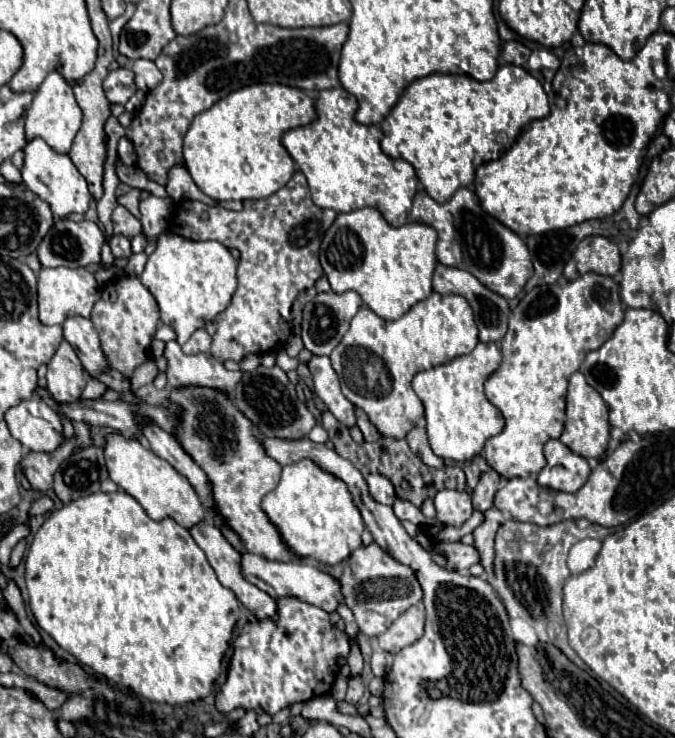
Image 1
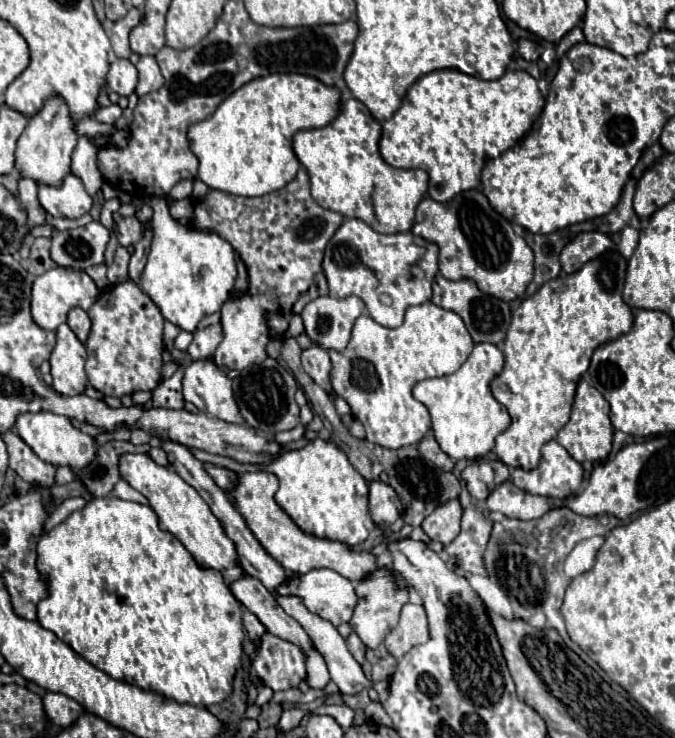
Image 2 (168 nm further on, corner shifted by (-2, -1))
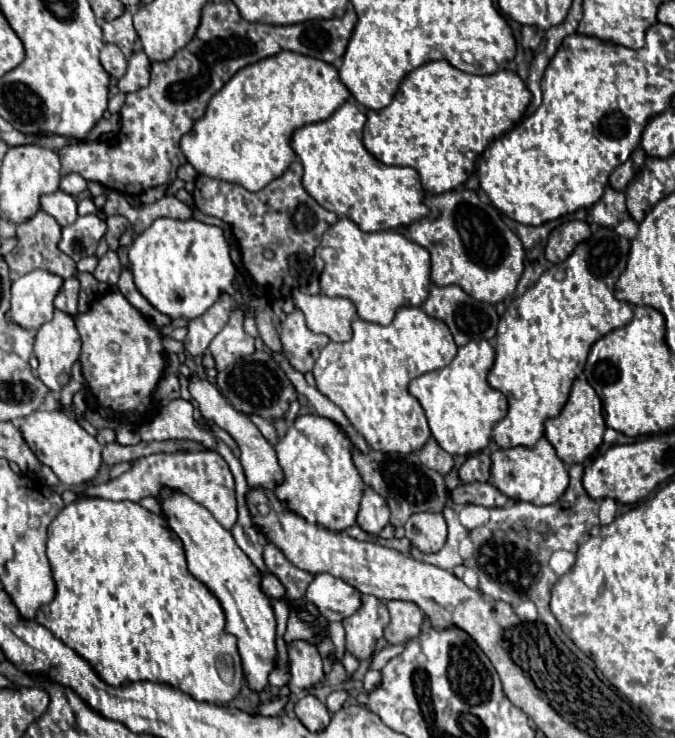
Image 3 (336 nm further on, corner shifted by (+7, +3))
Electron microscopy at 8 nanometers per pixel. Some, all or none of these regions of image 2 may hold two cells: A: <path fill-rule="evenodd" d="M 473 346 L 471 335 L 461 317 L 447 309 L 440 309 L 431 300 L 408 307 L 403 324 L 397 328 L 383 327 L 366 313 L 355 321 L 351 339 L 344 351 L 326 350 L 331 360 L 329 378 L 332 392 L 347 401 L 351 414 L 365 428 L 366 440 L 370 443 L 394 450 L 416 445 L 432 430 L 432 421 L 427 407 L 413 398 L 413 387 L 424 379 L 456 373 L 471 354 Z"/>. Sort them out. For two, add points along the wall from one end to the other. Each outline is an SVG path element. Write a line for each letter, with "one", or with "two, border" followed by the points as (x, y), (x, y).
A: one

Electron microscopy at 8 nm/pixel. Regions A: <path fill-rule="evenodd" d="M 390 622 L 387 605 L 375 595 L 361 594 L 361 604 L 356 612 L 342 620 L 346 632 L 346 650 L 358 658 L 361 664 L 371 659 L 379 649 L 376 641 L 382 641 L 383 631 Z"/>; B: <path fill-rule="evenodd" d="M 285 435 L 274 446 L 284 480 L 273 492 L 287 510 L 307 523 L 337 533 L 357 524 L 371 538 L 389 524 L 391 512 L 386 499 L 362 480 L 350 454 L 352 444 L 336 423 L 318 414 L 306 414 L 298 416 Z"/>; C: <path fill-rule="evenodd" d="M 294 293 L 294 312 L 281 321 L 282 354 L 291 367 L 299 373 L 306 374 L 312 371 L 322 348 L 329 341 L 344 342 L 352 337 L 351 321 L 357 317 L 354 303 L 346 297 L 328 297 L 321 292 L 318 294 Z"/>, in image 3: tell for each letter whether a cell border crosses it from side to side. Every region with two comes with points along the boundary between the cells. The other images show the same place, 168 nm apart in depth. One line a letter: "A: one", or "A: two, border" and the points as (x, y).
A: one
B: two, border (366, 486), (359, 500), (356, 516), (357, 523)
C: two, border (295, 309), (302, 314), (305, 324), (313, 332), (321, 333), (329, 340)

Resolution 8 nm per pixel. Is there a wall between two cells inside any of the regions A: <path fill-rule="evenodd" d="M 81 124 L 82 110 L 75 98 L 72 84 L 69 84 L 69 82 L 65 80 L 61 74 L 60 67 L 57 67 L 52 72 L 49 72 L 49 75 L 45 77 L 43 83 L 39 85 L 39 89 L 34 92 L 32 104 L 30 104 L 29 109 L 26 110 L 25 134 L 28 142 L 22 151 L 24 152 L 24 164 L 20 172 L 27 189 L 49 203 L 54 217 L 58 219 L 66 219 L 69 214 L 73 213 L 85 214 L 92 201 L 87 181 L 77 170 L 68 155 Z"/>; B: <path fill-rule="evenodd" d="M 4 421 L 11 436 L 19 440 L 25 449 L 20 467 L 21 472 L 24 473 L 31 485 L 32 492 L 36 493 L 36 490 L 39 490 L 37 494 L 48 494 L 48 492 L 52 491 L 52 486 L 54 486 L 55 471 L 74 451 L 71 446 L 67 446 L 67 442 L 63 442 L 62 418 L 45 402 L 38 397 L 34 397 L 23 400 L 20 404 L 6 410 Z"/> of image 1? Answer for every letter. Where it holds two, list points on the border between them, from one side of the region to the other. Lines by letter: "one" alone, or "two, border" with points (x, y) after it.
A: two, border (28, 141), (35, 136), (39, 136), (55, 150), (67, 153)
B: two, border (64, 442), (51, 451), (28, 450), (25, 452)

